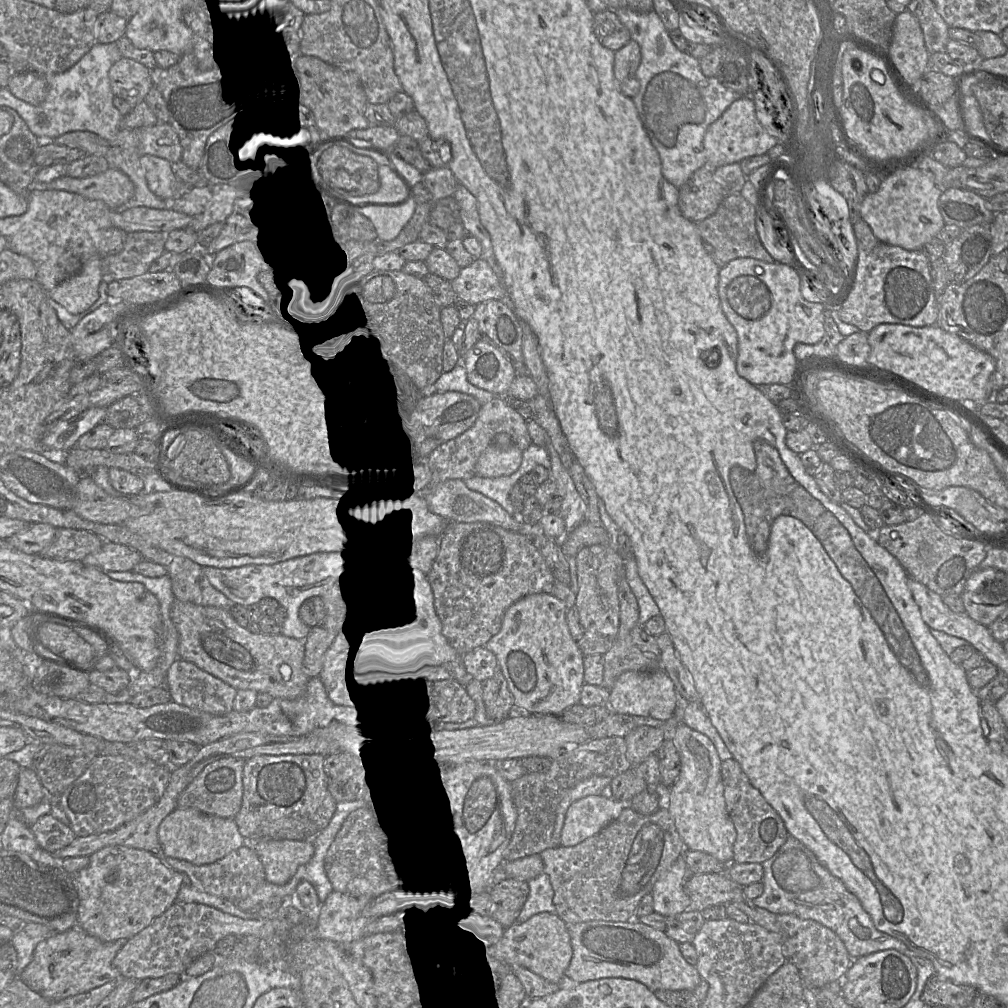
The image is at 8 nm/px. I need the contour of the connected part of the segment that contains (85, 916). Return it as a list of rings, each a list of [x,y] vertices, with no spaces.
[[[107,846],[89,856],[89,865],[71,874],[78,893],[77,927],[105,942],[128,940],[140,933],[151,922],[177,902],[180,888],[185,885],[183,874],[164,865],[152,853],[125,847]]]

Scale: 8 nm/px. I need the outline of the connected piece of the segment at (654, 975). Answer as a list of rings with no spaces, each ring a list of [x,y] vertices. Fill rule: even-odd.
[[[637,919],[626,922],[589,921],[568,925],[572,958],[565,971],[565,976],[582,983],[602,978],[624,978],[640,982],[651,991],[689,990],[694,991],[702,977],[696,966],[688,963],[679,949],[679,943],[671,939],[664,931],[660,931],[641,923]]]

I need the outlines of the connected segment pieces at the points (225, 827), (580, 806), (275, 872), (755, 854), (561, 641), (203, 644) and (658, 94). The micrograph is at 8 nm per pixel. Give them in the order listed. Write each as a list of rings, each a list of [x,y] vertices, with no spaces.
[[[176,808],[170,813],[158,828],[158,839],[165,855],[195,865],[216,862],[245,845],[233,819],[210,816],[193,808]]]
[[[603,794],[587,796],[573,802],[566,812],[561,844],[574,846],[596,835],[618,818],[627,805]]]
[[[268,840],[246,844],[253,846],[263,864],[267,881],[276,885],[286,884],[301,865],[310,861],[315,851],[312,841]]]
[[[735,759],[722,762],[721,776],[727,811],[737,830],[734,844],[735,863],[763,863],[772,858],[787,841],[789,832],[778,812],[755,788],[741,765]]]
[[[551,593],[527,595],[504,613],[502,625],[484,647],[494,653],[507,681],[514,709],[528,714],[560,715],[580,702],[584,685],[584,655],[570,634],[565,603]]]
[[[177,598],[172,604],[170,616],[179,633],[178,656],[180,659],[193,663],[237,691],[251,690],[257,693],[267,693],[273,698],[289,700],[296,699],[305,692],[310,678],[303,668],[305,645],[299,640],[283,634],[276,636],[264,633],[253,634],[236,622],[230,610],[197,605]]]
[[[620,8],[614,12],[641,50],[636,72],[640,89],[632,98],[633,102],[644,130],[660,156],[663,177],[680,188],[706,163],[703,139],[707,128],[744,95],[724,87],[716,77],[705,76],[699,60],[674,45],[669,31],[654,10],[637,12]]]

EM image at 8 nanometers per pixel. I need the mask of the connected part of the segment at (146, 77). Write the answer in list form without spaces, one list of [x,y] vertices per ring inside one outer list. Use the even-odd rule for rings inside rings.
[[[126,57],[111,66],[109,80],[115,96],[122,96],[132,105],[144,101],[154,85],[151,70]]]

